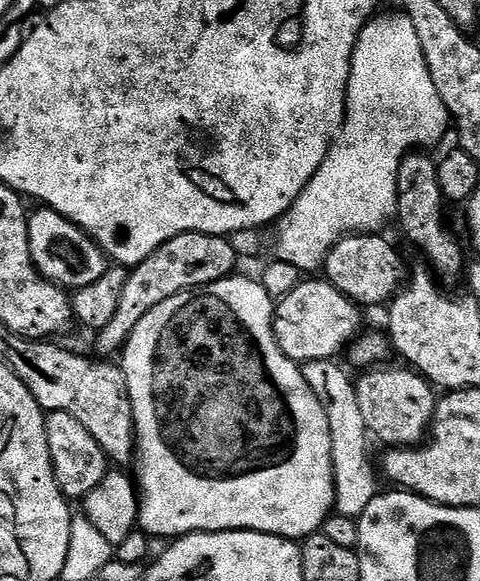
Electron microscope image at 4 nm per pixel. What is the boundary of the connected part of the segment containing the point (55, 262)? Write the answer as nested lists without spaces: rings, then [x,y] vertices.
[[[38,208],[27,217],[26,223],[30,255],[34,267],[42,273],[42,277],[59,284],[67,284],[66,282],[96,284],[96,280],[104,276],[104,272],[108,269],[106,253],[94,243],[94,239],[86,231],[72,224],[64,216],[60,216],[60,212]]]

